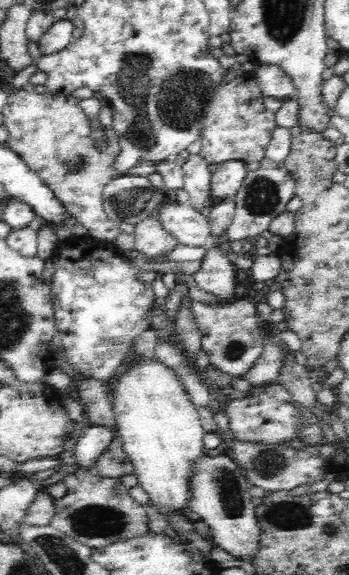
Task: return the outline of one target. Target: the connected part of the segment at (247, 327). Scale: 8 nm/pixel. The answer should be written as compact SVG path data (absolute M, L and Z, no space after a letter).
M237 299L222 306L198 302L193 304L201 332L201 348L209 355L209 362L234 378L250 370L265 349L265 337L254 306L254 303L248 299Z

